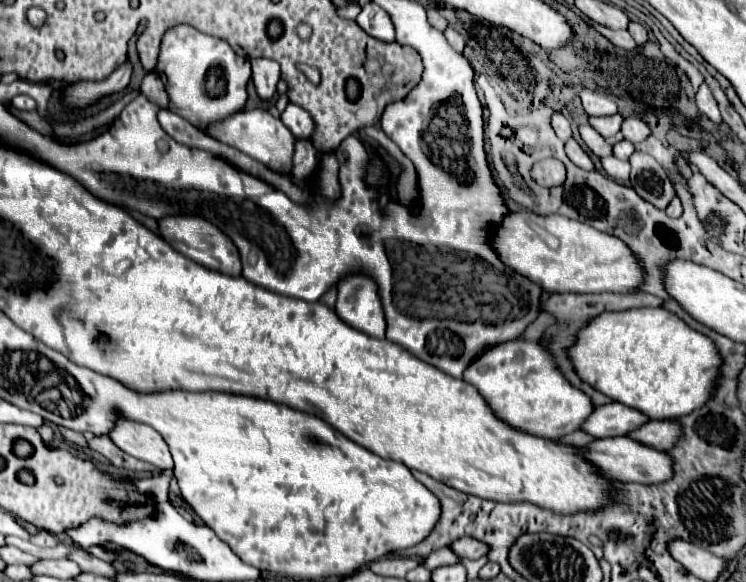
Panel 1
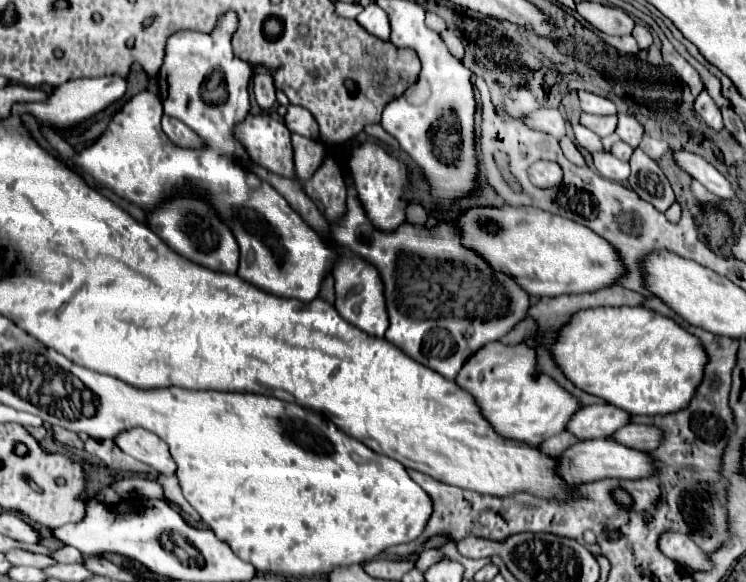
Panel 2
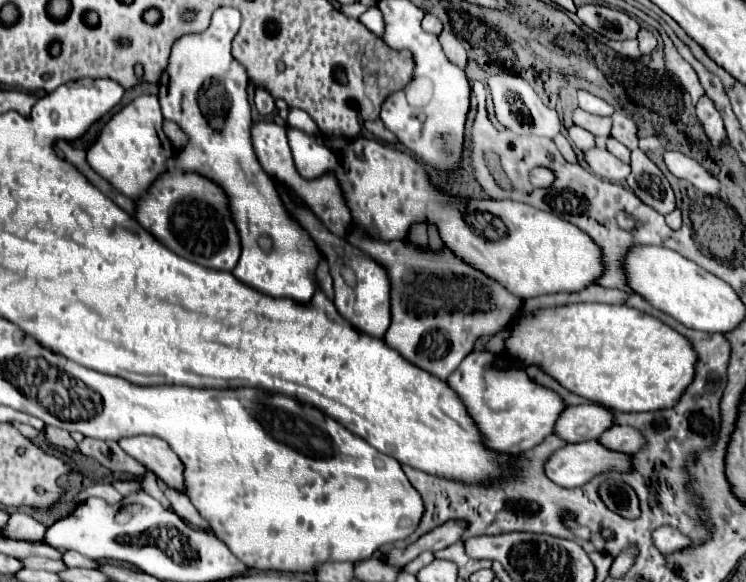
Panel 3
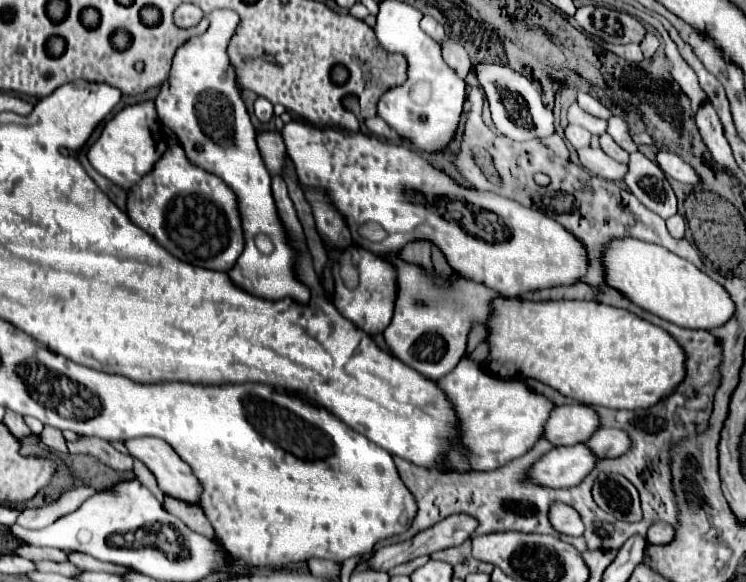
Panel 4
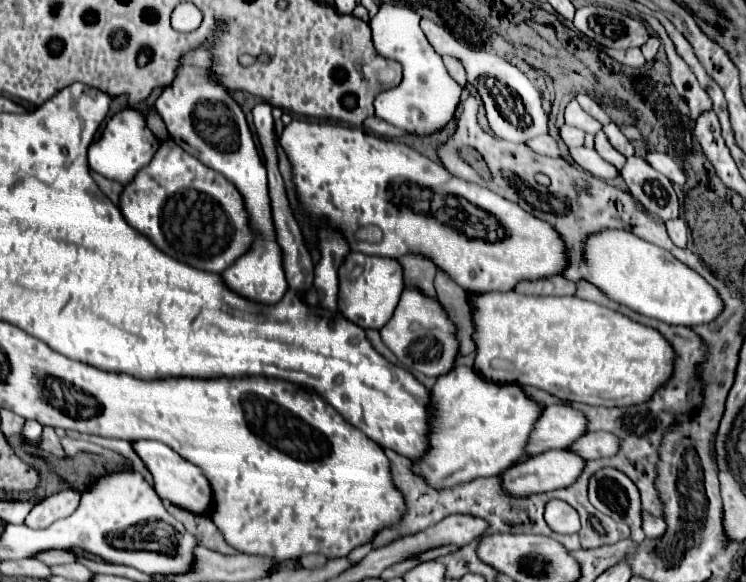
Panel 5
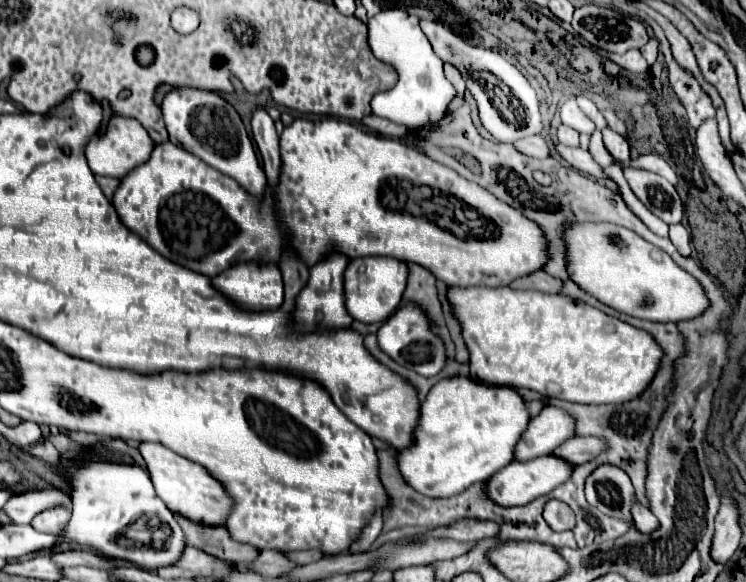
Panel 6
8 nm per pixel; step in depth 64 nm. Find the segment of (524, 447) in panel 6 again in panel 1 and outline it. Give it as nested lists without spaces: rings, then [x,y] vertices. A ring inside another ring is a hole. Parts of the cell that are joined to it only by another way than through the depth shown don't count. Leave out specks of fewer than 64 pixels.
[[[610,402],[610,404],[598,406],[590,414],[590,418],[582,424],[582,430],[596,438],[624,436],[628,432],[634,432],[646,422],[650,422],[648,416],[644,416],[642,412],[636,412],[636,408],[628,408],[620,402]]]

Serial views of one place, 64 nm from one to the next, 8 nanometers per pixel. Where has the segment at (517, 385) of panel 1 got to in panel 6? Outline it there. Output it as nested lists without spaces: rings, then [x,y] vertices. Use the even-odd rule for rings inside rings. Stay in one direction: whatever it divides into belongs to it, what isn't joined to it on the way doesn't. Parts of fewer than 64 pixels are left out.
[[[470,376],[442,378],[422,402],[416,446],[400,452],[400,472],[412,488],[426,496],[454,496],[508,466],[528,422],[526,402],[514,388],[488,386]]]

